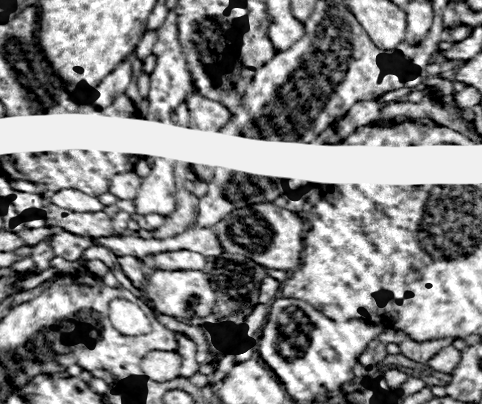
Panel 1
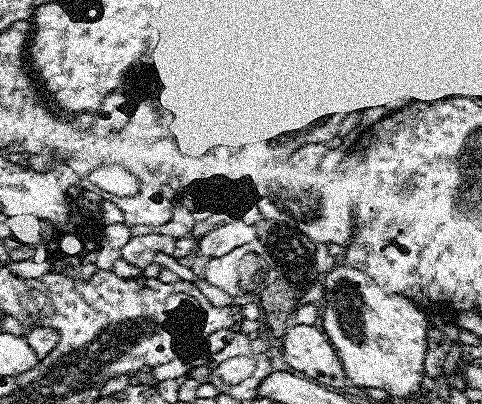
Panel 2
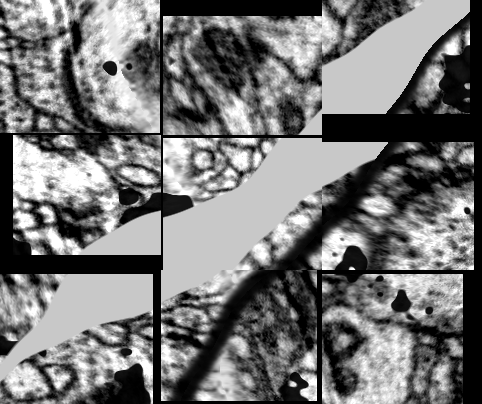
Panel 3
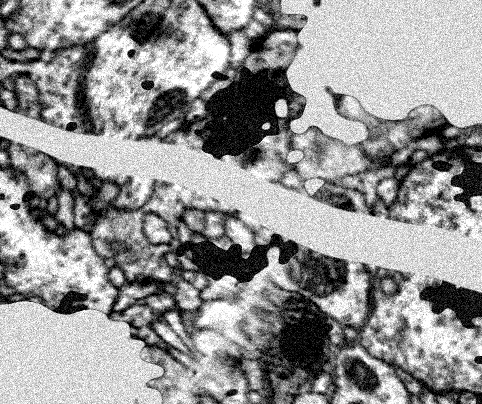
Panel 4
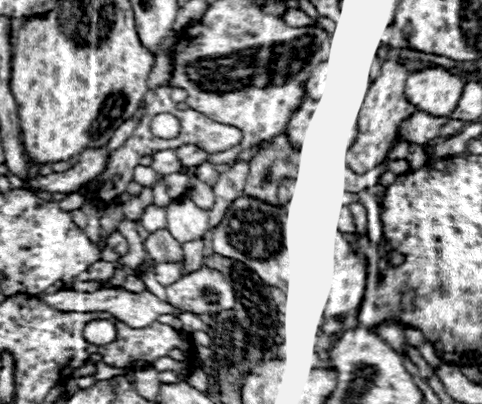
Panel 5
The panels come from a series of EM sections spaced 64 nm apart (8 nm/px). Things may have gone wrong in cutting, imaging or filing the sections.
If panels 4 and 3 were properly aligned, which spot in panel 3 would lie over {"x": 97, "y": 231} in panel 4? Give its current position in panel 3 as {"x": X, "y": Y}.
{"x": 111, "y": 159}

